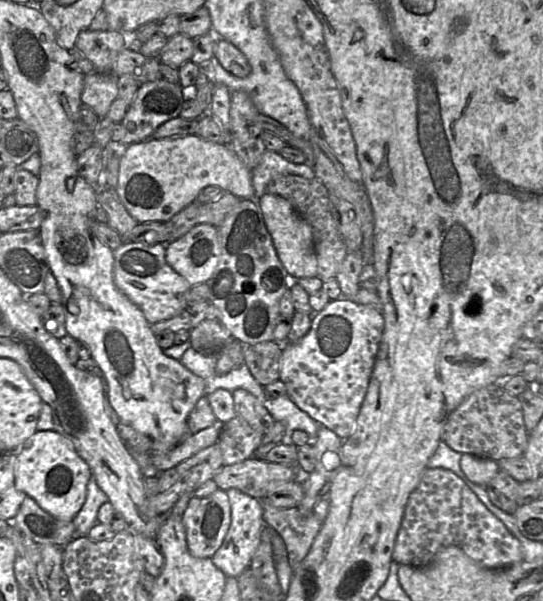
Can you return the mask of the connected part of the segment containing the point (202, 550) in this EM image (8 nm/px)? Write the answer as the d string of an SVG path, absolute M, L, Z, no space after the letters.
M217 489L204 498L192 497L182 515L190 553L212 558L223 543L231 522L226 491Z

